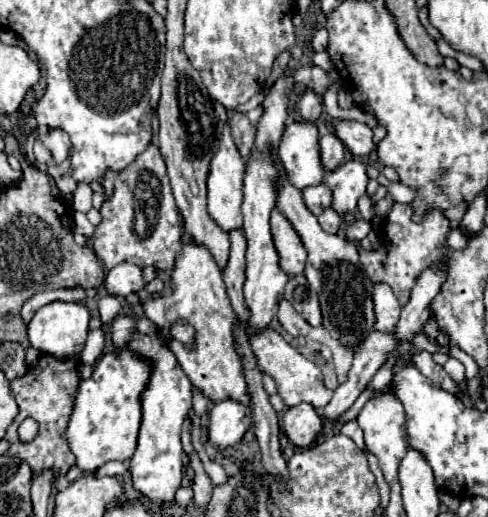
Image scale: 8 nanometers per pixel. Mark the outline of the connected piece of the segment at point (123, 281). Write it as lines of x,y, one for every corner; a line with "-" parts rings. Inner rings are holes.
120,263
116,267
112,267
106,273
104,285
108,289
110,295
120,295
126,297
128,293
136,293
140,289
144,289
144,279
142,279
142,269
132,265
132,263

